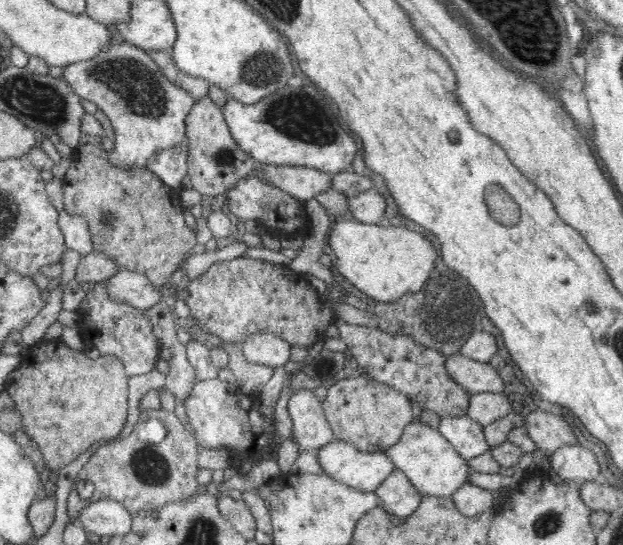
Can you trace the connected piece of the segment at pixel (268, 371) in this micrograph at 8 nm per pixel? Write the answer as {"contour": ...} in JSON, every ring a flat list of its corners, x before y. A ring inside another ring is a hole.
{"contour":[[225,342,229,354,228,368,235,375,239,385,247,393,259,393,272,378,274,368,249,361,240,349,239,344]]}

